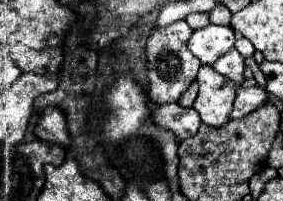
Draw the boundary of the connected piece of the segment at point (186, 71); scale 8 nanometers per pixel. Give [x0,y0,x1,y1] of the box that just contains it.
[146,21,200,105]

